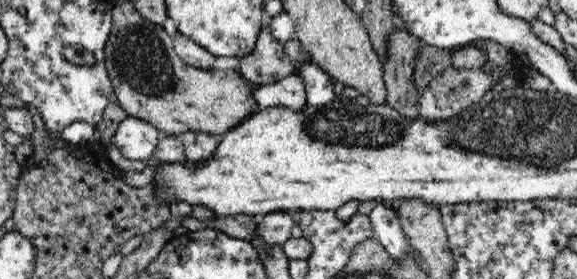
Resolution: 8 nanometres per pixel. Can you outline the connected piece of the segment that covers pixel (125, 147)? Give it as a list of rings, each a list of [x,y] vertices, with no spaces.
[[[128,117],[123,119],[112,137],[111,145],[115,145],[121,151],[122,155],[129,160],[147,160],[154,154],[160,142],[162,134],[150,122],[145,122],[139,118]]]

